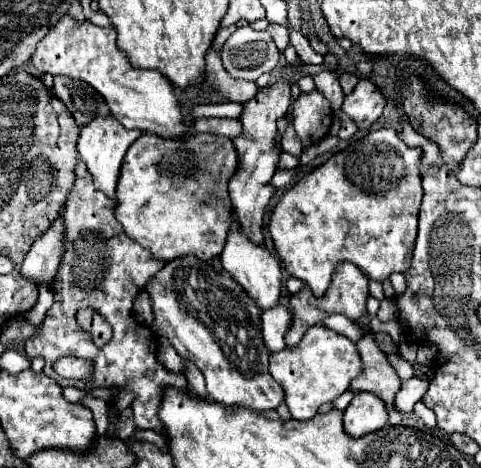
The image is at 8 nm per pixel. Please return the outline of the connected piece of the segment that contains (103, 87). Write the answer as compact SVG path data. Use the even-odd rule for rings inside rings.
M65 16L37 44L31 62L41 74L67 76L91 84L107 100L111 114L125 128L137 128L165 138L181 138L183 134L191 132L181 122L181 110L177 106L171 82L157 70L131 66L125 52L121 52L117 46L117 32L113 26L95 26L89 20L75 22L73 18Z

